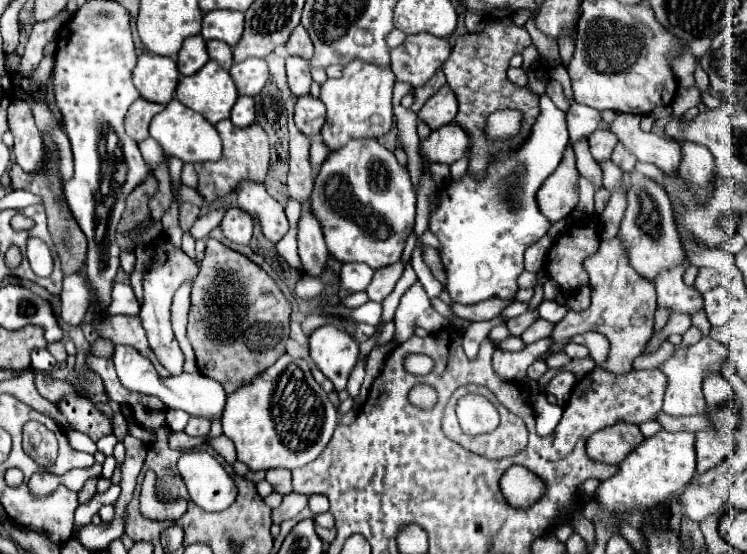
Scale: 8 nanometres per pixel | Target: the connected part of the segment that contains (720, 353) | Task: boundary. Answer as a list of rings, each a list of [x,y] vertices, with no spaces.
[[[702,338],[698,344],[676,350],[672,358],[660,364],[660,370],[668,378],[668,388],[664,396],[664,412],[670,416],[690,416],[690,414],[702,414],[706,410],[704,394],[702,394],[702,380],[708,372],[722,372],[722,362],[728,356],[728,348],[724,344],[716,344],[710,338]]]

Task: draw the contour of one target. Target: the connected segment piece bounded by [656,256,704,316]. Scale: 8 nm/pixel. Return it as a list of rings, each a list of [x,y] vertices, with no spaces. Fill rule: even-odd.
[[[688,256],[684,258],[682,264],[670,270],[662,270],[656,276],[656,292],[658,292],[658,308],[666,308],[672,314],[682,312],[682,314],[696,314],[704,308],[702,294],[684,282],[684,272],[690,266]]]

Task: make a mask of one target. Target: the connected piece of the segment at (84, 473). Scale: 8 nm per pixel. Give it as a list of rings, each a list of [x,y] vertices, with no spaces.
[[[94,464],[94,466],[90,466],[90,468],[76,468],[76,470],[66,472],[66,474],[60,478],[60,482],[62,482],[68,490],[78,492],[78,490],[84,486],[86,480],[90,480],[90,478],[98,478],[101,472],[102,466],[100,466],[100,464]]]

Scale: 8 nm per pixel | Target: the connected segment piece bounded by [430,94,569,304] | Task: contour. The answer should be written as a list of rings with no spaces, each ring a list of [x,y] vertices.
[[[546,94],[540,96],[540,108],[540,120],[536,120],[532,126],[526,142],[514,154],[502,154],[498,162],[492,162],[492,168],[488,168],[484,180],[476,182],[464,174],[462,180],[450,182],[440,192],[440,204],[430,218],[430,232],[440,242],[438,254],[446,270],[446,290],[454,302],[478,304],[490,298],[512,300],[518,292],[518,276],[524,272],[526,248],[538,242],[550,228],[546,216],[542,216],[536,208],[536,192],[560,164],[569,134],[565,112],[558,109]]]

